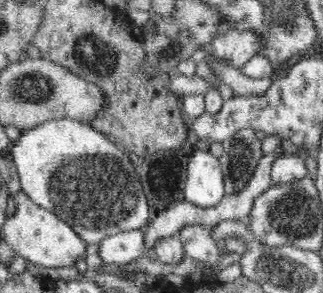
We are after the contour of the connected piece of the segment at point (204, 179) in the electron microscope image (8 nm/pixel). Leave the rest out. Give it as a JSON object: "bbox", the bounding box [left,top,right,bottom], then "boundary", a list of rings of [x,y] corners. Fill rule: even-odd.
{"bbox":[185,148,225,208],"boundary":[[[194,148],[187,164],[185,200],[199,208],[211,208],[225,196],[225,185],[220,159],[209,150]]]}

